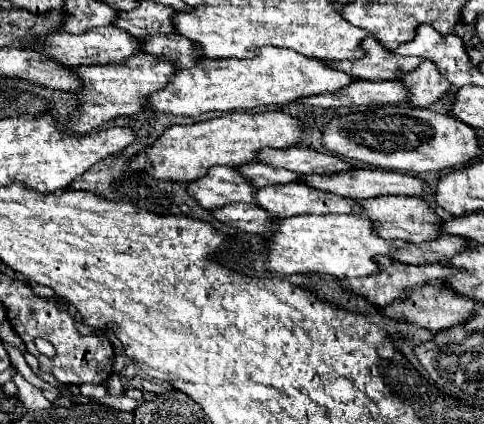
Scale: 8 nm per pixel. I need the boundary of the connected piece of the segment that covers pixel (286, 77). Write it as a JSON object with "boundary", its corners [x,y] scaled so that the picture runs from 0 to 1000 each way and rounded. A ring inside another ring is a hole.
{"boundary":[[[548,108],[548,118],[531,118],[531,132],[514,142],[419,142],[403,160],[366,170],[341,212],[312,222],[312,255],[357,274],[415,274],[444,259],[523,259],[535,250],[597,245],[634,226],[700,217],[733,189],[738,184],[725,175],[700,170],[659,137],[622,132],[597,113]]]}

